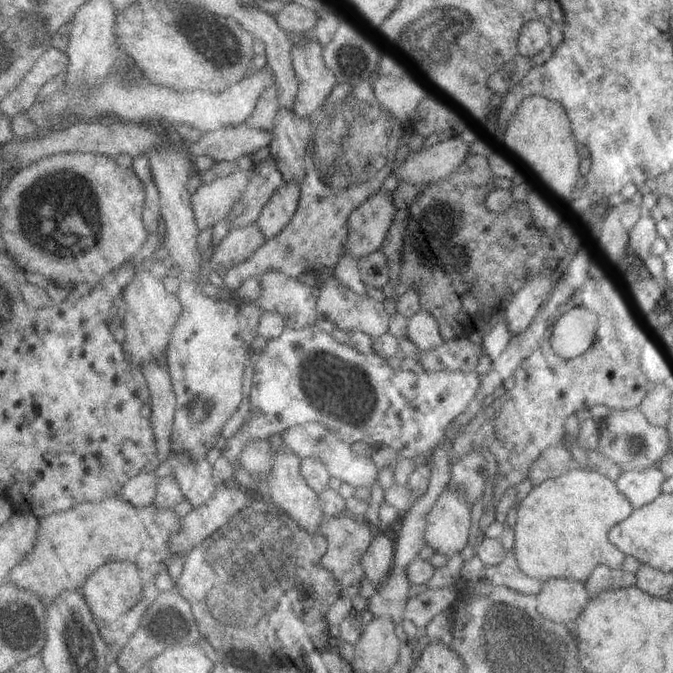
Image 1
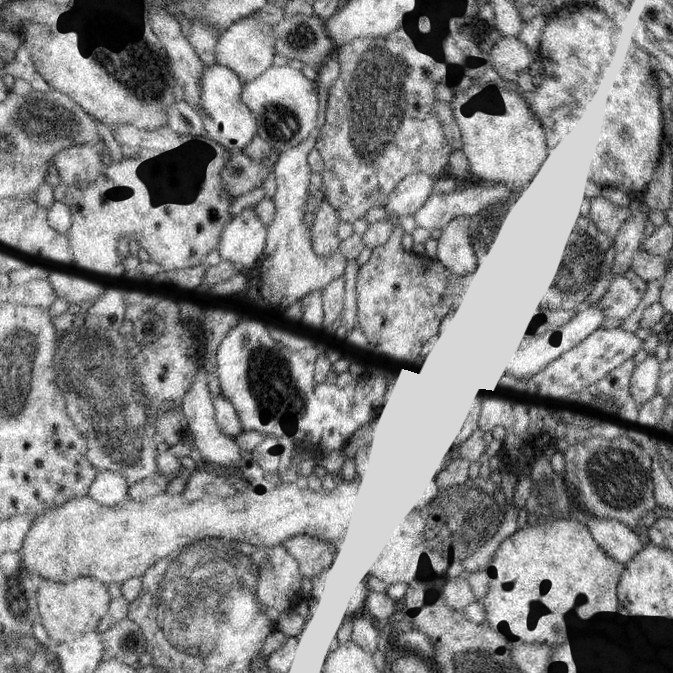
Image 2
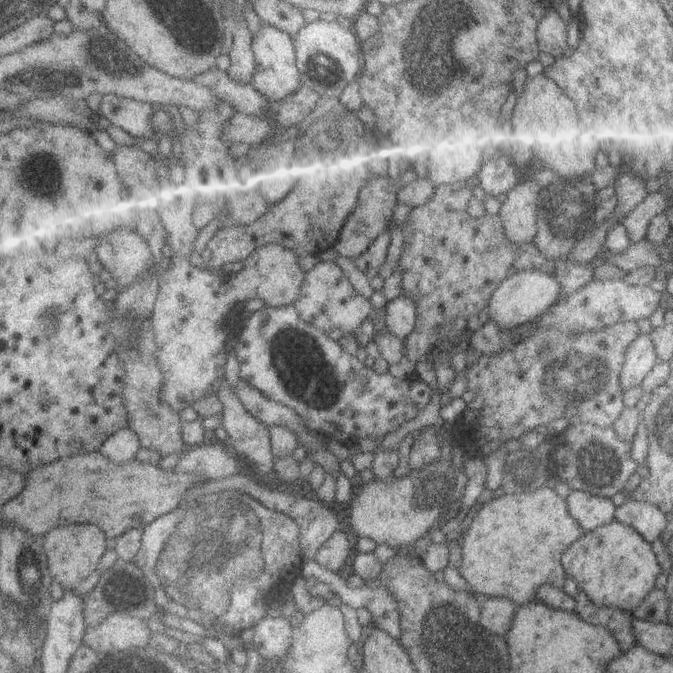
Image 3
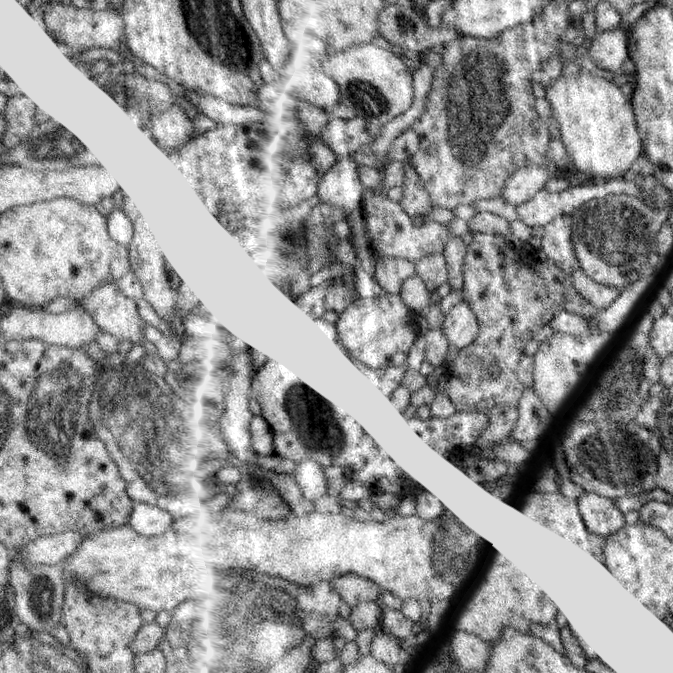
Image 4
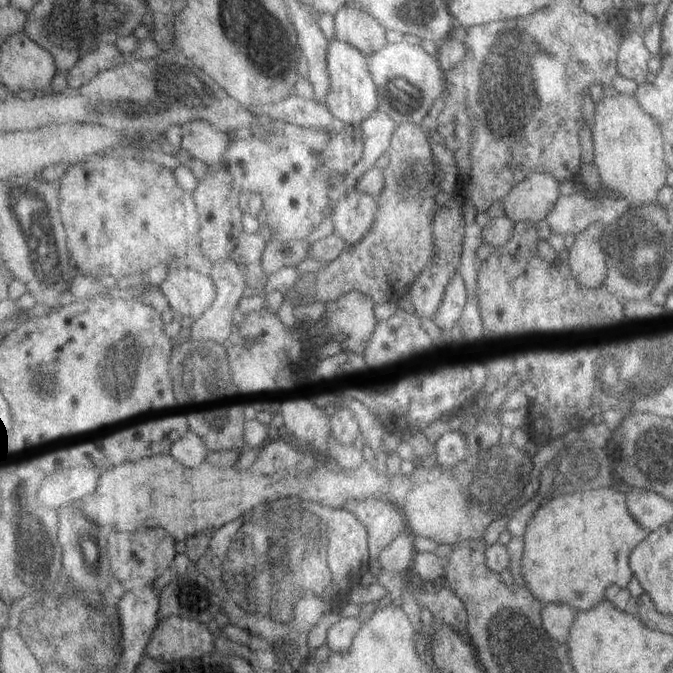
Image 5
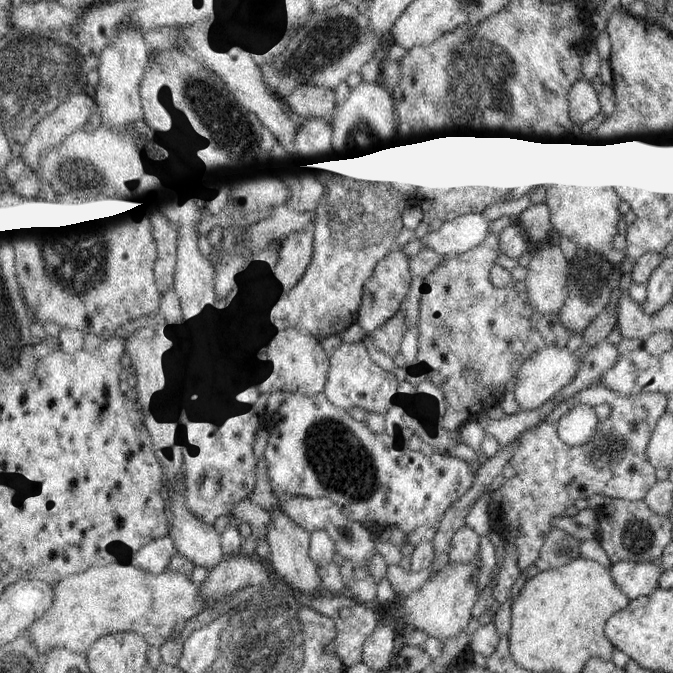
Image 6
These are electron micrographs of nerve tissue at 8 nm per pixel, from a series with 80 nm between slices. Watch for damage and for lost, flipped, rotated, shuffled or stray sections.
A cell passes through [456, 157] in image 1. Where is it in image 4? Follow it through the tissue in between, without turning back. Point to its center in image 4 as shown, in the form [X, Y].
[523, 187]

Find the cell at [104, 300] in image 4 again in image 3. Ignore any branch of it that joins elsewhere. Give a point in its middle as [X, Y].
[128, 255]

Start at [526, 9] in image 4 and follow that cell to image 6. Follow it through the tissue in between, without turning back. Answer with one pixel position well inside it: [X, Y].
[435, 12]

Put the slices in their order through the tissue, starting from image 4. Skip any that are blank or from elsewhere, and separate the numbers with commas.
4, 2, 5, 3, 6, 1

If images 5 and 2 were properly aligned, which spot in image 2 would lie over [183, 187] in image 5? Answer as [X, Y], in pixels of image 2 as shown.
[60, 224]

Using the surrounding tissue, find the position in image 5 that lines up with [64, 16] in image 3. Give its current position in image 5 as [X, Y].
[144, 45]

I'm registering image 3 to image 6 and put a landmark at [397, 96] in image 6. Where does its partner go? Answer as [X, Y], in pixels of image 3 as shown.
[363, 43]

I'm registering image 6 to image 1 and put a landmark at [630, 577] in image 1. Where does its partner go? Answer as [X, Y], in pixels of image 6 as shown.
[621, 672]

